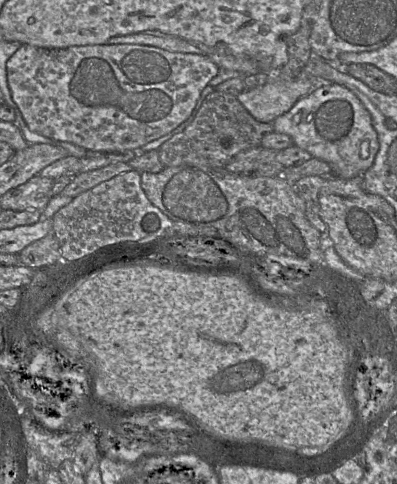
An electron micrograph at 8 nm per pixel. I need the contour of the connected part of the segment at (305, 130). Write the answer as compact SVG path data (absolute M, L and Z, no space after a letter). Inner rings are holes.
M336 83L324 84L300 98L289 111L273 121L273 131L289 135L294 145L328 163L332 174L344 179L363 176L372 166L379 149L377 132L369 112L351 90Z

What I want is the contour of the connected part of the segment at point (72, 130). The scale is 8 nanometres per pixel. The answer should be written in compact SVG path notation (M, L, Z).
M22 44L6 67L12 98L30 130L102 153L134 150L173 131L191 116L201 92L219 72L219 67L206 56L140 44L67 48Z

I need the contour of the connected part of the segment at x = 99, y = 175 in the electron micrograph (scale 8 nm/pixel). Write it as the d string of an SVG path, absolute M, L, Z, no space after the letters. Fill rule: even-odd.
M117 162L107 166L78 173L72 182L60 193L64 196L76 197L79 194L107 181L119 174L131 171L129 162Z

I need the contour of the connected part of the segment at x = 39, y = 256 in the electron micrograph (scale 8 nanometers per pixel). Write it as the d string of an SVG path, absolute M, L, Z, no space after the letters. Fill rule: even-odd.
M53 229L44 238L25 247L18 256L20 264L32 269L61 261L60 245Z

